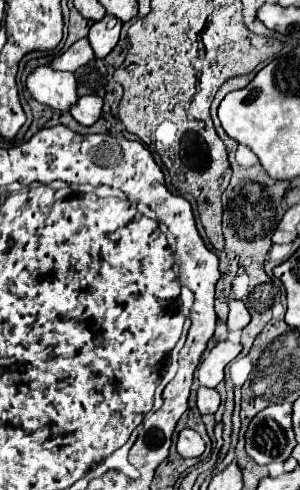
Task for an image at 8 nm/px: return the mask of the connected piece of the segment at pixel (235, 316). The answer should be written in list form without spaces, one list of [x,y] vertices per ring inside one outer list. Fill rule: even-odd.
[[[230,298],[230,314],[228,314],[228,328],[230,330],[240,330],[244,326],[248,326],[250,322],[250,312],[244,304],[244,300],[236,300]]]

